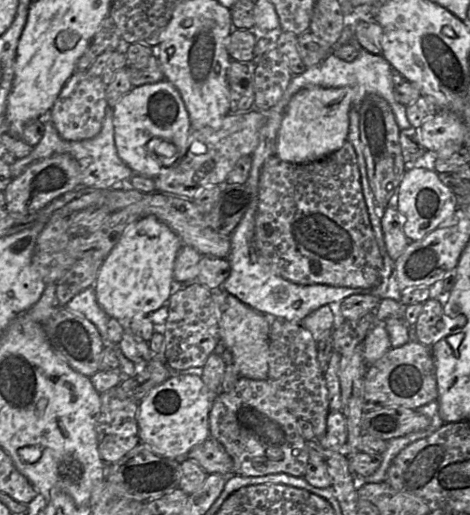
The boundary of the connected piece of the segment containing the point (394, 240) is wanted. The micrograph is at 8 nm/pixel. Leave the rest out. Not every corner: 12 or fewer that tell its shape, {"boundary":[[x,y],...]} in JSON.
{"boundary":[[395,207],[381,217],[386,250],[395,262],[410,241]]}

